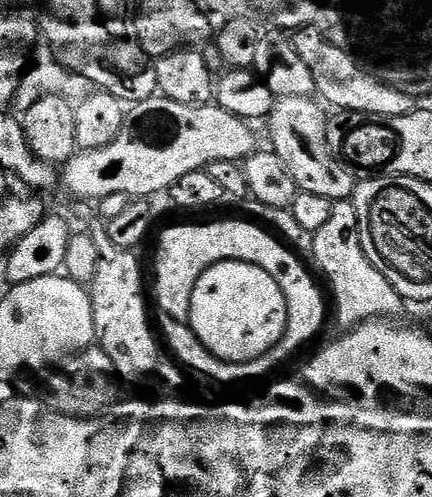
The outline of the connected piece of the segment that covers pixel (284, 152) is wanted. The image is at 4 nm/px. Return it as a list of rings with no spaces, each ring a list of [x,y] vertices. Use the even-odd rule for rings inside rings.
[[[288,97],[275,102],[274,111],[270,114],[268,126],[270,126],[269,146],[288,165],[288,173],[292,173],[292,181],[296,181],[299,191],[316,193],[320,197],[328,197],[332,200],[350,199],[356,186],[356,176],[328,145],[328,133],[326,124],[328,122],[327,112],[322,112],[323,104],[317,98],[311,97]]]

